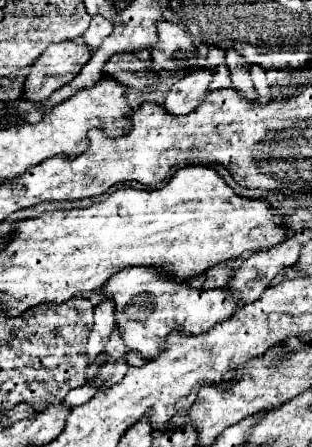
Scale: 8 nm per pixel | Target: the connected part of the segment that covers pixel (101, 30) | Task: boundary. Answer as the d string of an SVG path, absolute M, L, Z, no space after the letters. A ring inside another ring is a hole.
M91 18L91 24L87 28L87 32L83 34L83 40L87 42L89 48L97 50L103 42L103 38L107 38L113 32L113 22L105 20L105 18Z

